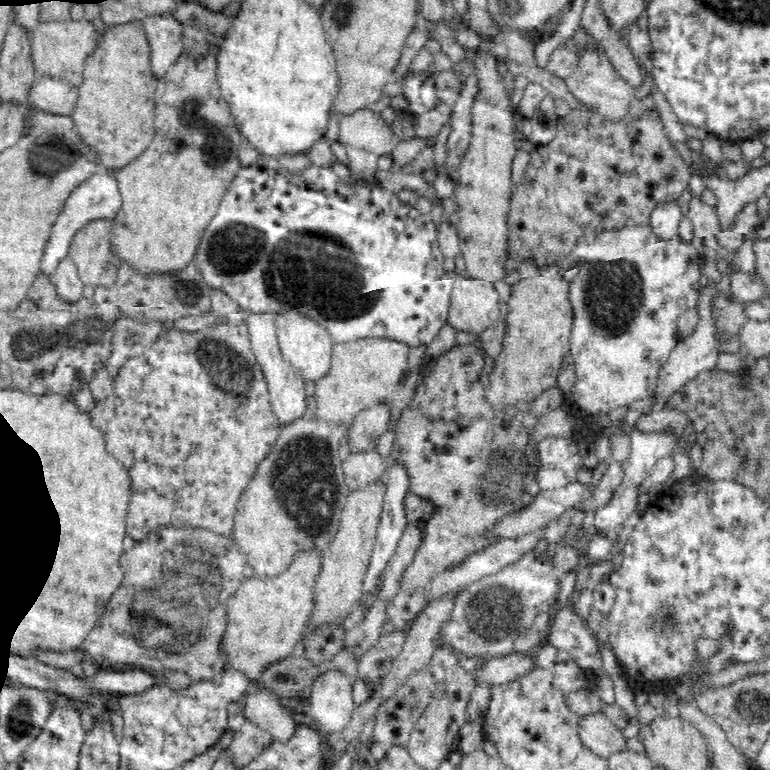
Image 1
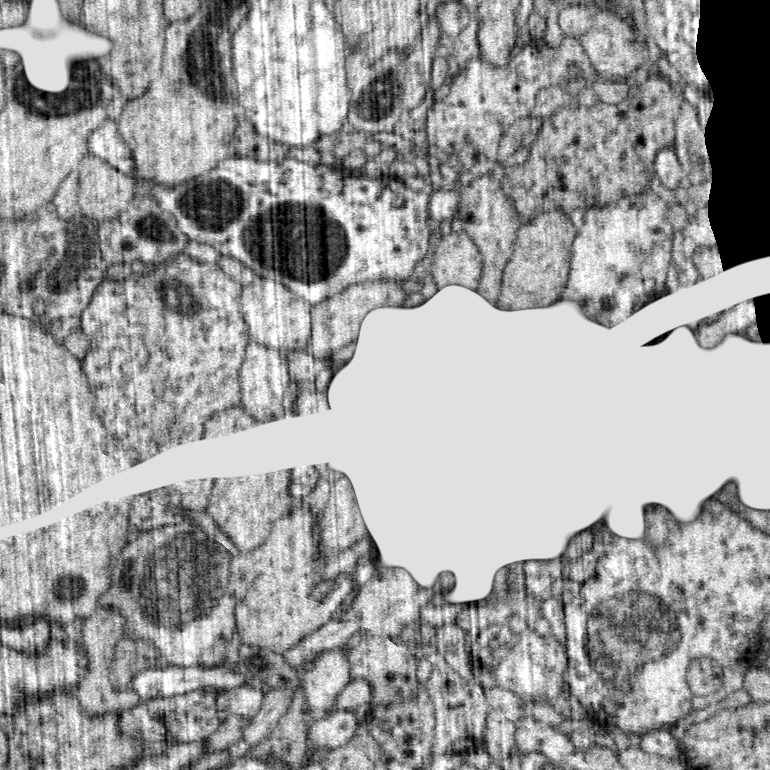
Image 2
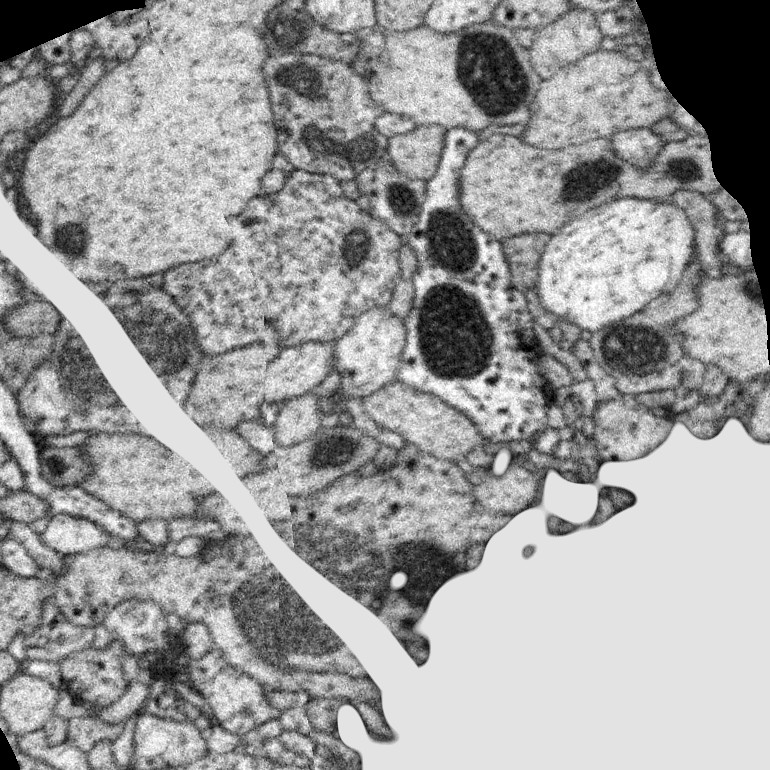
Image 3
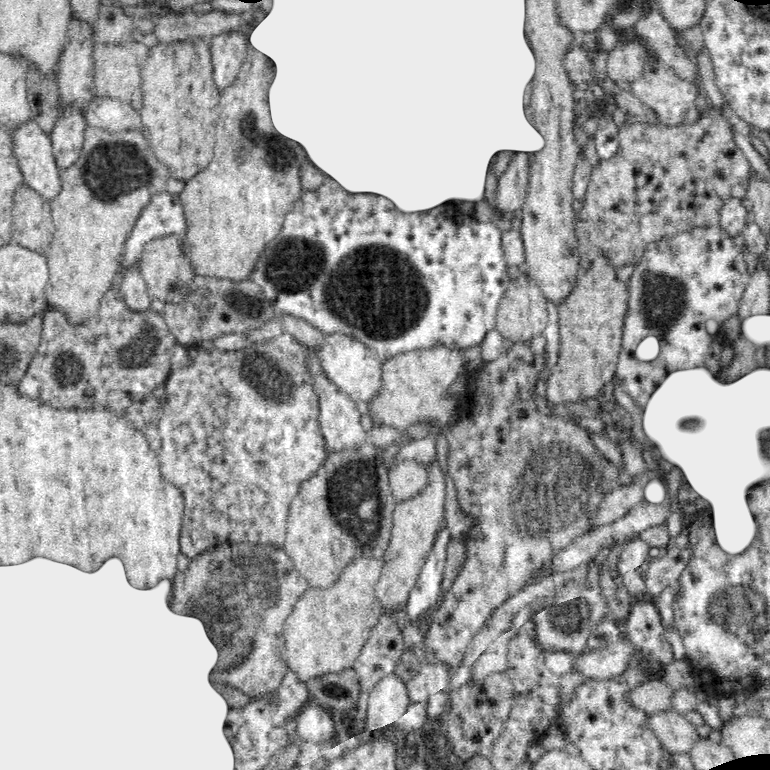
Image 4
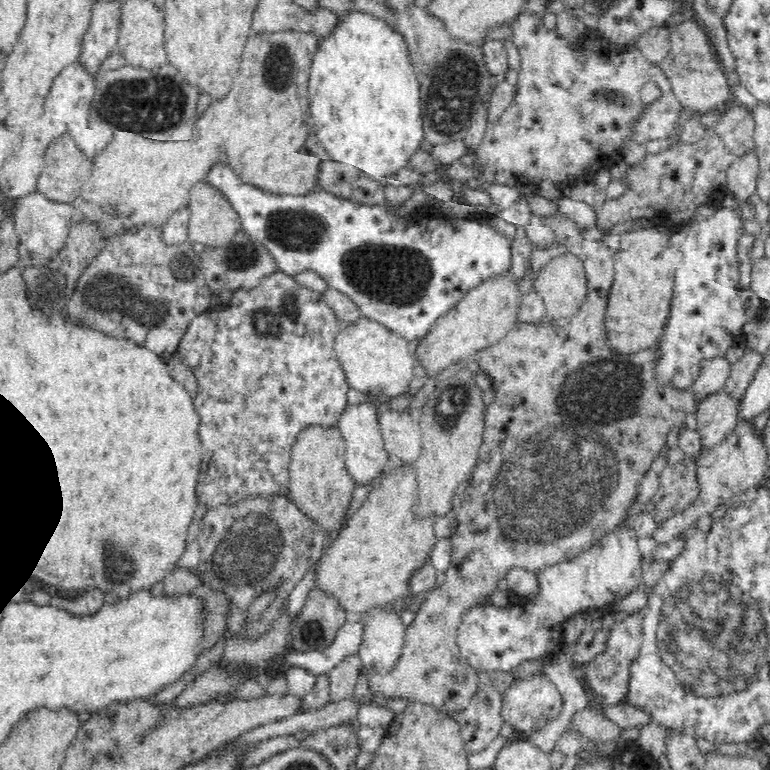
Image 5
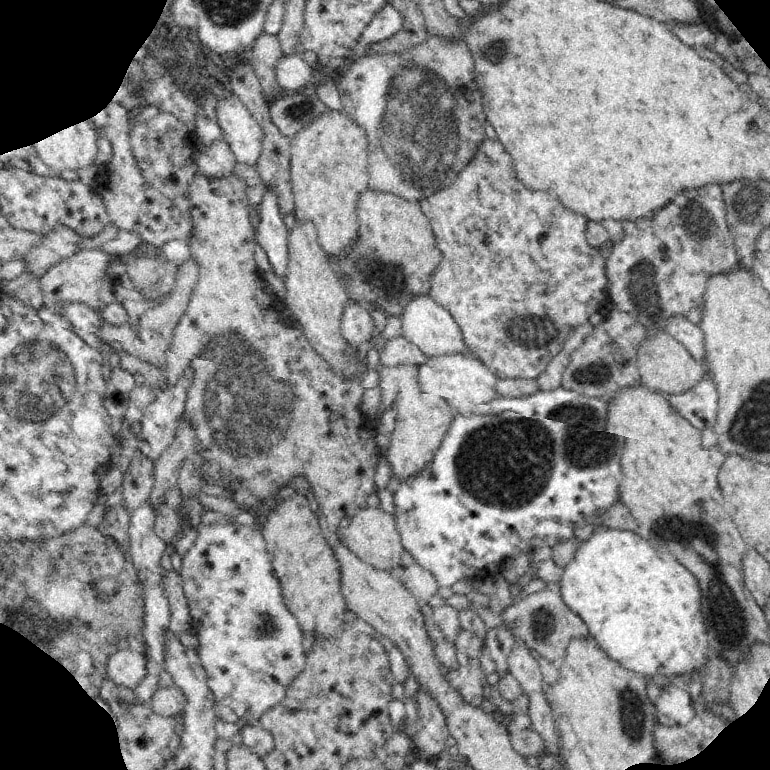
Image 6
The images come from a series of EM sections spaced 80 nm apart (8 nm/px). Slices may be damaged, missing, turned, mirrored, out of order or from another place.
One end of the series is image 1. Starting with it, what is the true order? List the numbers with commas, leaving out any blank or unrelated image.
1, 4, 6, 2, 3, 5

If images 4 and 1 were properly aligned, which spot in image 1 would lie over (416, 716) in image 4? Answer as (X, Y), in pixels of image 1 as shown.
(336, 712)

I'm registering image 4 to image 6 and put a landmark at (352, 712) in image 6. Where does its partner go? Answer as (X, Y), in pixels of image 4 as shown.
(640, 176)

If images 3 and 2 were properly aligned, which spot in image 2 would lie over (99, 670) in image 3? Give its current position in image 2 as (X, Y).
(464, 711)

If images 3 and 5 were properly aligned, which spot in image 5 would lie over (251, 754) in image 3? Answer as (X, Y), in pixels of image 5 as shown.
(658, 582)

